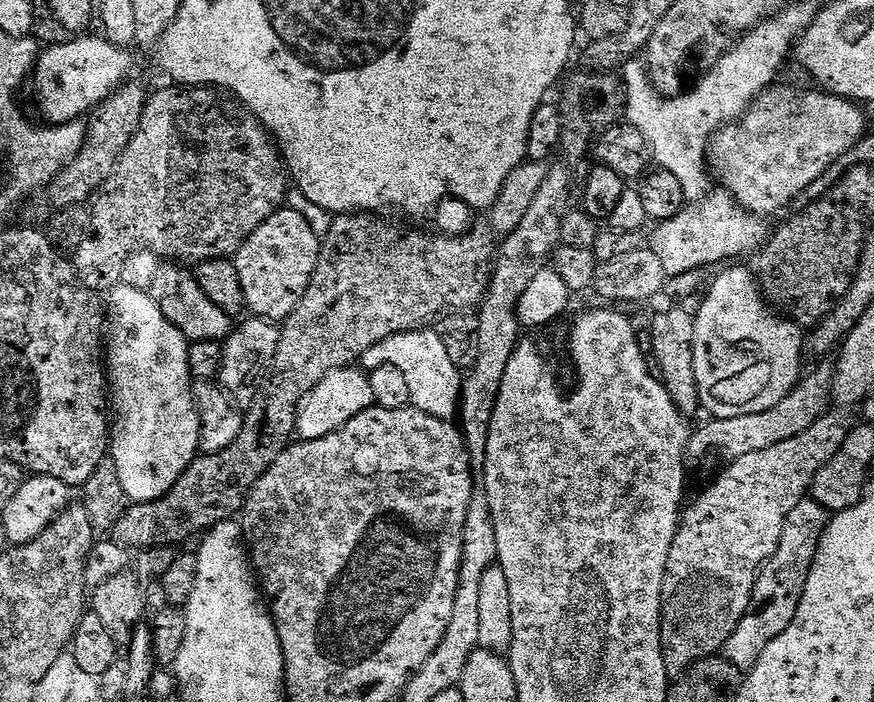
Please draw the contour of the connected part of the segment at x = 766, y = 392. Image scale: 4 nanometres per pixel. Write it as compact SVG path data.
M728 266L703 293L700 309L695 309L694 319L694 378L700 395L700 407L716 416L717 421L738 418L746 414L762 412L765 408L778 406L782 398L789 396L800 383L800 359L804 356L805 329L781 318L766 303L755 275L740 266Z

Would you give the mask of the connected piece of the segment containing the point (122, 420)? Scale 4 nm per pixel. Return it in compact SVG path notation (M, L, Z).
M119 283L111 289L106 300L106 368L110 373L110 408L114 413L114 423L110 428L110 462L116 467L118 478L122 482L122 490L128 495L129 501L145 504L148 500L157 500L166 495L176 485L182 473L192 465L202 448L202 425L200 414L194 399L194 384L188 374L188 346L189 341L175 328L162 314L155 295L149 294L142 289L132 289L130 286Z

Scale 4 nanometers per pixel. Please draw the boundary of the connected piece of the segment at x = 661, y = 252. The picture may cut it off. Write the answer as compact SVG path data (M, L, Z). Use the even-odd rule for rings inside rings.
M735 196L725 197L725 200L705 198L689 203L674 218L661 220L653 227L656 229L652 232L652 240L650 236L650 247L658 254L665 277L685 274L711 263L736 262L739 256L759 253L764 247L770 236L770 228L764 225L767 223L755 212L746 211Z

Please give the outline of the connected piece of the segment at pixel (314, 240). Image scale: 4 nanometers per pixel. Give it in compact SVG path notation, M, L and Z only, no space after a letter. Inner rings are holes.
M287 206L278 209L236 251L234 263L242 282L242 294L247 311L253 317L283 322L302 302L314 270L318 266L322 240L310 230L310 222Z

